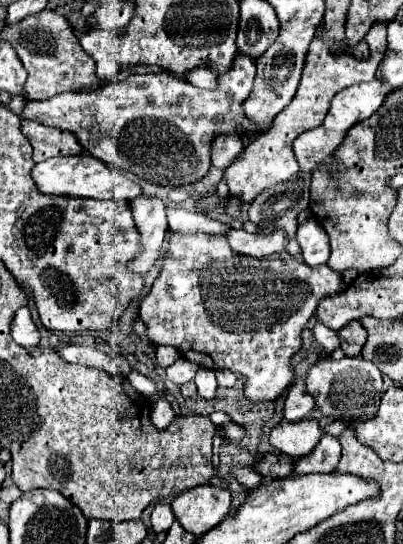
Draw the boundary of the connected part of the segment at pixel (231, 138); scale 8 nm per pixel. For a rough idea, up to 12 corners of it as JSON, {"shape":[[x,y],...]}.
{"shape":[[220,133],[212,141],[212,165],[228,167],[244,149],[242,139]]}

